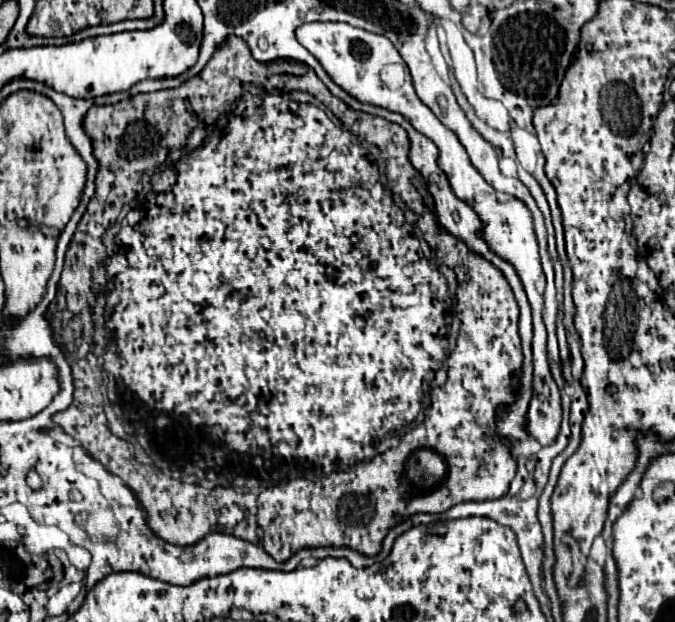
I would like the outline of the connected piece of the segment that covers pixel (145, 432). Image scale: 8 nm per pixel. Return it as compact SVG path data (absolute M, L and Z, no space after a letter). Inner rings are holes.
M231 36L231 38L227 38L227 44L223 44L223 46L221 46L221 48L219 48L219 50L217 50L217 52L215 52L215 56L213 56L213 58L211 58L211 62L209 62L209 64L207 64L207 66L205 66L205 68L203 68L203 70L201 70L201 74L197 74L197 76L195 76L195 78L191 78L191 80L189 80L189 82L187 82L187 84L183 84L183 86L179 86L179 88L177 88L177 90L163 90L163 92L153 92L153 94L139 94L139 96L135 96L135 98L127 98L127 102L119 102L119 104L115 104L115 106L93 106L93 108L91 108L91 110L89 110L89 112L87 112L87 116L85 116L85 120L83 120L83 126L85 126L85 130L87 130L87 134L89 134L89 138L91 138L91 142L93 142L93 154L94 154L94 156L95 156L95 158L97 158L97 162L99 162L99 178L97 178L97 192L95 192L95 198L93 198L93 200L91 200L91 202L89 202L89 206L87 206L87 214L85 214L85 216L83 216L83 218L81 218L81 222L79 222L79 226L77 226L77 232L75 232L75 236L73 236L73 240L71 240L71 246L69 246L69 252L67 252L67 256L65 256L65 268L63 268L63 274L61 274L61 282L59 282L59 288L61 288L61 290L63 290L63 292L65 292L65 298L67 298L67 304L66 304L66 309L67 309L67 310L69 310L69 311L71 311L71 312L72 312L72 310L82 310L82 311L81 311L81 314L80 314L80 313L79 313L79 315L78 315L78 316L79 316L79 317L80 317L80 319L81 319L81 322L82 322L82 324L83 324L83 328L84 328L84 329L83 329L83 334L85 334L85 335L84 335L84 338L86 338L86 341L87 341L87 340L88 340L88 341L89 341L89 342L90 342L90 343L93 343L93 344L94 344L94 345L97 345L97 346L100 346L100 348L101 348L101 347L104 347L104 330L105 330L105 327L104 327L104 315L105 315L105 316L107 316L107 314L106 314L106 307L107 307L107 301L106 301L106 300L109 300L109 318L107 318L107 324L105 324L105 326L107 326L107 328L111 328L111 332L113 332L113 334L115 334L115 342L113 342L113 346L111 346L111 348L109 348L109 352L107 352L107 354L105 354L105 364L103 364L103 370L105 370L105 372L107 372L107 376L109 376L109 392L113 392L113 394L115 394L115 398L117 398L117 400L115 400L115 404L117 404L117 408L121 408L121 414L123 414L123 416L121 416L121 418L125 418L125 414L127 414L127 418L125 418L125 424L129 424L129 426L133 426L133 428L135 428L135 432L133 432L133 434L135 434L135 436L137 436L137 440L139 440L139 444L141 444L141 446L143 446L143 448L145 448L145 450L147 450L147 452L149 452L149 456L151 456L151 462L153 462L153 466L139 466L139 464L137 464L137 462L135 462L135 456L133 456L133 448L131 448L131 446L129 446L129 442L127 442L127 440L123 440L123 438L119 438L119 436L115 436L115 434L113 434L113 432L111 432L111 430L109 430L109 424L107 424L107 418L105 418L105 410L103 410L103 406L105 406L105 398L103 398L103 394L101 394L101 386L103 386L103 374L101 374L101 372L91 372L91 370L89 370L89 372L87 372L87 370L79 370L79 368L77 368L77 370L73 370L73 372L75 372L75 402L73 402L73 404L71 404L71 408L69 408L69 410L65 410L65 412L59 412L59 414L55 414L55 424L57 424L57 426L61 426L61 428L63 428L63 430L65 430L65 432L67 432L67 434L69 434L69 436L73 436L73 438L75 438L75 440L79 440L79 442L81 442L81 444L83 444L83 448L85 448L85 450L87 450L87 452L89 452L89 454L91 454L91 456L93 456L93 458L95 458L95 460L97 460L97 462L101 462L101 464L103 464L103 466L105 466L105 468L107 468L107 470L109 470L109 472L111 472L111 474L115 474L115 476L119 476L119 478L121 478L121 480L123 480L123 482L125 482L125 484L129 484L129 488L131 488L131 490L133 490L133 492L135 492L135 496L137 496L137 498L139 498L139 502L141 502L141 506L143 506L143 512L145 512L145 514L147 514L147 522L149 522L149 526L151 526L151 530L153 530L153 532L155 532L155 534L157 534L157 536L159 536L159 538L163 538L163 540L165 540L165 542L171 542L171 544L175 544L175 546L193 546L193 544L197 544L197 542L199 542L199 540L203 540L203 538L205 538L205 536L207 536L207 534L209 534L209 532L225 532L225 534L231 534L231 536L235 536L235 538L241 538L241 540L247 540L247 542L251 542L251 544L255 544L255 546L261 546L261 548L263 548L263 550L267 550L267 554L271 554L271 556L273 556L273 558L275 558L275 560L277 560L277 562L285 562L285 560L289 560L289 558L291 558L291 556L293 556L293 554L295 554L295 552L299 552L299 550L303 550L303 548L325 548L325 546L335 546L335 548L341 548L341 546L347 546L347 548L353 548L353 550L357 550L357 552L359 552L359 554L363 554L363 556L375 556L375 554L377 554L377 552L379 552L379 550L381 550L381 542L383 542L383 538L385 538L385 534L387 534L387 532L389 532L389 530L391 530L391 528L393 528L393 526L395 526L395 524L399 524L399 522L401 522L401 520L403 520L403 518L405 518L405 516L407 516L407 514L409 514L409 516L411 516L411 514L417 514L417 512L445 512L445 510L449 510L449 508L451 508L451 506L455 506L455 504L461 504L461 502L471 502L471 500L473 500L473 502L483 502L483 500L495 500L495 498L501 498L501 496L503 496L503 494L507 494L507 490L509 490L509 484L511 484L511 480L513 480L513 476L515 476L515 470L517 470L517 466L515 466L515 460L513 460L513 458L511 458L511 452L509 452L509 448L507 448L507 446L505 446L505 444L501 444L501 442L499 442L499 438L497 438L497 436L495 436L495 434L493 434L493 432L495 432L495 412L497 412L497 408L499 408L499 406L503 406L503 404L511 404L511 402L513 402L513 400L515 400L515 386L517 386L517 380L515 380L515 378L513 378L513 374L515 374L515 372L517 372L517 370L519 370L519 366L521 366L521 362L523 362L523 354L521 354L521 340L519 340L519 332L517 332L517 318L519 318L519 308L517 308L517 302L515 302L515 298L513 298L513 292L511 292L511 288L509 288L509 284L507 284L507 280L505 280L505 278L503 278L503 274L501 274L501 272L499 272L499 270L497 270L497 268L495 268L495 266L491 266L491 264L487 264L487 260L483 260L483 258L479 258L479 256L475 256L475 254L471 254L471 252L469 252L469 250L467 250L467 248L465 248L465 246L463 246L463 242L459 242L459 240L457 240L457 238L451 238L451 236L449 236L449 234L447 234L447 232L443 232L443 230L437 230L437 224L435 224L435 216L433 216L433 212L431 212L431 210L429 210L429 208L427 208L427 210L425 210L425 212L423 212L423 214L419 214L419 218L417 218L417 222L415 222L415 226L417 226L417 228L419 228L419 230L421 230L421 232L423 232L423 238L425 238L425 240L427 240L427 244L429 244L429 246L431 246L431 252L433 252L433 260L435 260L435 262L437 262L437 264L445 264L445 266L449 266L449 268L451 268L451 270L453 270L453 272L455 272L455 274L457 274L457 292L455 292L455 296L457 296L457 316L459 316L459 320L461 320L461 330L459 330L459 328L460 328L460 325L459 325L459 322L458 322L458 320L457 320L457 318L456 318L456 317L455 317L455 316L454 316L454 318L453 318L453 321L452 321L452 323L451 323L451 306L455 306L455 296L453 296L453 292L451 292L451 290L449 290L449 286L447 286L447 280L445 280L445 276L443 276L443 274L441 274L441 272L439 272L439 270L437 270L437 264L435 264L435 262L429 262L429 260L427 260L427 258L425 258L425 256L423 256L423 252L421 252L421 246L419 246L419 240L417 240L417 238L415 238L415 236L413 236L413 226L411 226L411 224L407 224L407 222L405 222L405 218L403 218L403 212L401 212L401 210L399 210L399 206L397 206L397 204L395 204L395 202L393 202L393 196L391 196L391 192L389 192L389 190L387 190L387 188L385 188L385 186L383 186L383 182L381 182L381 172L379 172L379 170L377 170L377 166L375 166L375 164L373 164L373 162L371 162L371 160L369 160L369 158L367 158L367 156L369 156L369 152L367 152L367 148L365 148L365 146L363 146L363 144L361 144L361 140L359 140L359 138L363 138L363 140L365 140L365 142L367 142L367 114L365 114L365 112L355 112L355 110L351 110L351 108L349 108L349 106L345 106L345 104L341 104L341 102L339 102L339 100L337 100L337 98L335 98L335 104L333 104L333 106L335 106L335 108L333 108L333 106L329 106L329 108L331 108L331 110L333 110L333 114L335 114L335 116L337 116L337 118L339 118L339 120L341 120L341 122L343 122L343 124L341 124L341 126L339 126L339 124L335 124L335 122L333 122L333 120L329 120L329 116L327 116L327 114L325 114L325 112L323 112L323 110L321 110L321 108L317 108L317 106L313 106L313 104L301 104L301 102L293 102L293 100L291 100L291 96L289 96L289 94L283 94L283 92L273 92L273 94L267 94L267 96L251 96L251 94L252 94L252 95L261 95L261 94L262 94L262 93L263 93L263 92L262 92L262 88L256 88L256 87L255 87L255 86L265 86L265 84L267 84L267 78L269 78L269 74L267 74L267 66L263 66L263 64L259 64L259 62L255 62L255 58L253 58L253 56L251 56L251 50L249 50L249 46L247 46L247 42L245 42L245 40L241 40L241 38L235 38L235 36ZM243 84L246 84L246 85L245 85L245 86L244 86L244 89L246 89L246 92L245 92L245 94L243 94L243 100L241 100L241 104L239 104L239 106L237 106L237 108L235 108L235 110L233 110L233 114L231 114L231 124L229 124L229 122L230 122L230 118L229 118L229 117L228 117L228 116L226 116L226 115L221 115L221 114L225 114L225 112L229 112L229 108L231 108L231 106L233 106L233 104L235 104L235 98L239 98L239 96L241 96L241 90L243 90ZM228 124L229 124L229 130L227 130L227 134L221 134L221 132L213 132L213 134L211 134L211 136L209 136L209 138L207 138L207 136L208 136L208 134L207 134L207 132L206 132L206 131L207 131L207 129L205 129L205 128L209 128L209 130L213 130L213 128L215 128L215 126L217 126L217 125L218 125L218 127L221 127L221 128L222 128L222 129L224 129L224 130L226 130L226 128L227 128L227 126L228 126ZM185 140L186 140L186 146L191 146L191 151L193 151L193 152L191 152L191 154L187 154L187 156L185 156L185 158L183 158L183 160L181 160L181 162L179 162L179 164L177 164L177 172L175 172L175 168L173 168L173 166L169 166L169 168L167 168L167 170L163 170L163 172L159 172L159 168L161 168L161 164L169 164L169 162L171 162L171 160L169 160L169 157L170 157L170 159L173 159L173 163L177 163L177 162L178 162L178 161L179 161L179 160L180 160L180 158L181 158L181 157L182 157L182 155L183 155L183 154L182 154L182 152L181 152L181 150L179 150L179 148L183 148L183 146L185 146ZM141 180L142 180L142 184L143 184L143 194L144 194L144 196L146 196L146 195L148 195L148 194L149 194L149 193L151 193L151 192L152 192L152 185L151 185L151 180L153 180L153 194L149 194L149 196L147 196L147 198L143 198L143 208L141 208L141 210L131 210L131 207L128 207L128 204L127 204L127 200L125 200L125 196L127 196L127 192L129 192L129 196L131 196L131 198L133 198L133 196L135 196L135 198L137 198L137 196L139 196L139 192L141 192ZM104 268L107 268L107 270L109 270L109 280L111 280L111 284L109 284L109 298L107 298L107 299L106 299L106 297L107 297L107 296L105 296L105 298L104 298L104 296L101 296L101 297L98 297L98 298L97 298L97 296L99 296L99 288L97 288L97 284L96 284L96 283L97 283L97 281L104 281ZM447 346L449 346L449 350L450 350L450 351L451 351L451 354L449 354L449 356L447 356L447 364L449 364L449 368L451 368L451 374L449 374L449 378L447 378L447 382L445 382L445 384L443 384L443 386L439 386L439 388L435 388L435 390L433 390L433 392L431 392L431 382L433 382L433 378L435 378L435 372L437 372L437 370L439 370L439 368L441 368L441 362L443 362L443 358L445 358L445 350L447 350ZM183 362L191 362L191 370L193 370L193 374L191 374L191 372L189 372L189 368L187 368L187 366L183 366ZM421 412L423 412L423 416L425 416L425 418L423 418L423 420L415 420L415 418L417 418L417 416L419 416L419 414L421 414ZM475 412L489 412L489 432L491 432L491 436L493 436L493 440L491 440L491 442L493 442L493 446L489 446L489 442L487 442L487 438L485 438L485 426L481 426L481 424L479 424L479 420L477 420L477 418L475 418ZM143 414L151 414L151 418L167 418L167 422L157 422L157 426L155 426L155 422L151 422L151 418L147 418L147 420L145 420L145 422L143 422ZM199 418L201 418L201 420L203 420L203 422L207 422L207 428L197 428L197 424L199 424L199 422L197 422L197 420L199 420ZM179 426L183 426L183 430L187 430L187 434L189 434L189 438L187 438L187 434L179 434ZM419 448L429 448L429 450L433 450L433 452L437 452L437 454L439 454L439 456L441 456L441 458L443 458L443 460L445 460L445 464L447 464L447 478L445 478L445 480L443 480L443 484L441 484L441 486L439 486L439 488L437 488L437 490L435 490L435 494L427 494L427 496L403 496L403 494L405 494L405 492L401 492L401 474L403 474L403 466L405 466L405 460L407 460L407 456L409 456L409 454L411 454L411 452L415 452L415 450L419 450ZM367 478L391 478L391 482L367 482Z

